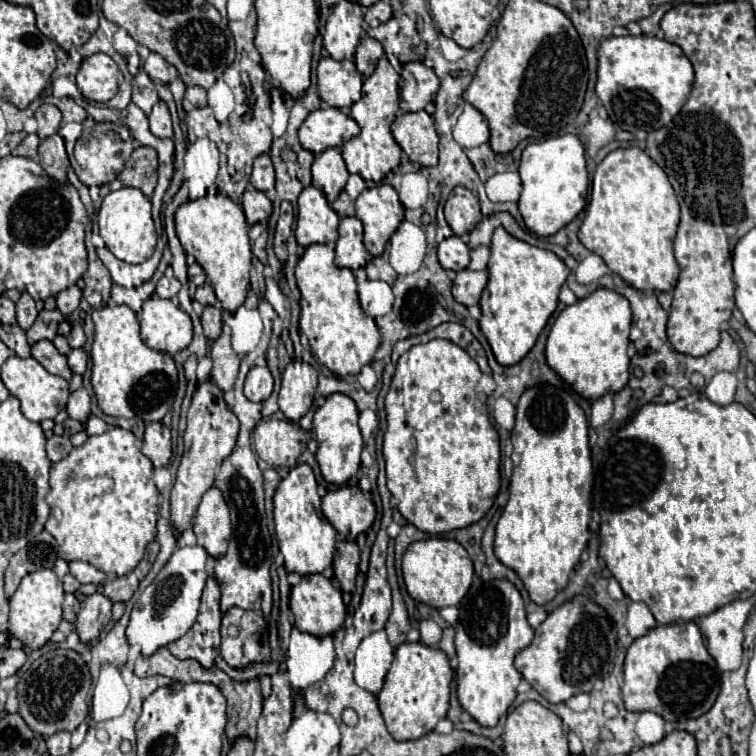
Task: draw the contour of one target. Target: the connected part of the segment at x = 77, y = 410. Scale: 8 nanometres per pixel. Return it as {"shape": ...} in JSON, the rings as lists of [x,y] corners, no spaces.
{"shape":[[[81,387],[77,391],[73,391],[67,399],[67,415],[71,419],[77,419],[77,421],[85,421],[89,417],[89,407],[91,407],[91,397],[89,393]]]}

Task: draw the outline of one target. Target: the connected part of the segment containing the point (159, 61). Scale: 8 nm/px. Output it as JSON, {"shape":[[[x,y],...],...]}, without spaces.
{"shape":[[[151,53],[147,57],[145,71],[153,81],[159,81],[159,83],[171,83],[173,79],[177,79],[177,69],[169,65],[159,53]]]}

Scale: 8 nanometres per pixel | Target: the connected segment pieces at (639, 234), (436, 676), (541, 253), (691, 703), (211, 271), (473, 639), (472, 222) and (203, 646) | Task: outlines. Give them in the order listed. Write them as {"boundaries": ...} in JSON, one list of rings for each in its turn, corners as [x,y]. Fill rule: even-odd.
{"boundaries":[[[[639,147],[617,149],[609,153],[595,169],[592,178],[589,207],[579,227],[579,241],[611,267],[615,275],[635,289],[673,291],[679,277],[679,265],[673,257],[673,239],[679,225],[679,203],[665,171],[647,157]]],[[[401,643],[395,649],[395,659],[385,675],[385,685],[377,693],[377,703],[385,719],[387,731],[397,741],[419,739],[435,729],[435,725],[447,715],[451,695],[453,669],[445,651],[423,643]]],[[[497,227],[491,241],[487,271],[489,283],[479,303],[483,311],[479,327],[497,361],[501,365],[515,365],[515,361],[521,361],[527,355],[527,349],[535,345],[547,319],[557,309],[559,289],[569,275],[569,267],[553,251],[529,245],[509,235],[503,227]]],[[[687,621],[687,623],[659,625],[659,627],[651,629],[647,635],[635,639],[627,647],[621,693],[625,699],[627,711],[653,711],[653,713],[661,715],[665,721],[677,721],[681,717],[697,719],[703,713],[707,713],[719,695],[719,669],[717,669],[713,657],[705,649],[697,623]]],[[[207,193],[197,201],[183,203],[175,213],[177,237],[185,253],[193,255],[203,267],[207,281],[213,285],[217,301],[229,313],[235,313],[243,305],[249,289],[249,271],[251,271],[251,241],[249,241],[249,223],[243,209],[233,203],[223,193]]],[[[507,579],[475,581],[469,593],[459,603],[459,621],[455,625],[455,647],[459,657],[457,667],[457,697],[461,707],[483,727],[495,727],[499,717],[507,713],[515,699],[521,673],[515,669],[515,655],[533,641],[533,629],[527,623],[525,603]]],[[[455,187],[445,203],[445,219],[455,235],[469,233],[481,219],[479,199],[465,187]]],[[[211,575],[203,589],[201,607],[199,607],[195,625],[181,639],[167,645],[167,649],[177,659],[197,659],[205,669],[211,669],[215,665],[215,659],[219,655],[219,645],[221,645],[219,597],[221,597],[219,583]]]]}

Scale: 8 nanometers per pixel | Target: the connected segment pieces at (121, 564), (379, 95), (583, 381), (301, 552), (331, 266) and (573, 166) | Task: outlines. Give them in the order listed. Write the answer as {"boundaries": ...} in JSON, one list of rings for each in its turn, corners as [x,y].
{"boundaries":[[[[107,427],[105,433],[89,437],[83,445],[73,447],[71,453],[63,461],[51,465],[49,473],[51,473],[51,477],[49,477],[51,491],[47,495],[47,503],[49,503],[51,513],[49,513],[49,519],[45,523],[45,529],[57,539],[57,543],[59,543],[59,557],[65,559],[65,561],[85,561],[85,563],[91,563],[93,567],[97,567],[99,571],[103,571],[107,575],[119,575],[121,577],[121,575],[131,573],[131,569],[135,569],[135,565],[141,561],[147,543],[155,537],[155,523],[157,523],[157,517],[159,517],[159,509],[157,509],[159,491],[157,491],[155,483],[153,483],[153,465],[151,465],[151,461],[147,461],[147,457],[143,457],[143,453],[141,453],[141,441],[131,431],[127,431],[127,429]]],[[[383,57],[377,63],[375,73],[367,77],[367,81],[363,83],[363,97],[359,99],[359,103],[351,107],[351,119],[357,121],[361,133],[347,141],[341,151],[349,173],[357,173],[365,181],[379,183],[389,171],[399,169],[401,147],[395,143],[391,135],[391,123],[395,121],[397,111],[399,111],[399,73],[395,73],[387,57]]],[[[599,287],[559,313],[547,337],[547,363],[587,401],[595,401],[607,393],[617,393],[629,379],[629,329],[629,301],[613,289]]],[[[301,463],[289,471],[279,483],[275,493],[275,531],[279,549],[285,557],[285,569],[289,573],[313,575],[331,567],[335,555],[337,533],[333,525],[321,513],[321,497],[317,495],[317,481],[309,465]]],[[[311,245],[299,259],[295,269],[297,285],[301,291],[301,333],[307,335],[313,355],[323,367],[337,377],[357,375],[363,365],[373,361],[373,355],[381,343],[381,333],[371,317],[367,317],[359,305],[357,283],[351,269],[339,269],[335,263],[335,251],[329,245]]],[[[567,133],[541,143],[529,143],[523,151],[519,175],[523,181],[523,191],[519,199],[519,211],[527,229],[537,235],[555,235],[561,227],[571,223],[585,207],[589,177],[585,163],[585,145],[579,135]]]]}

